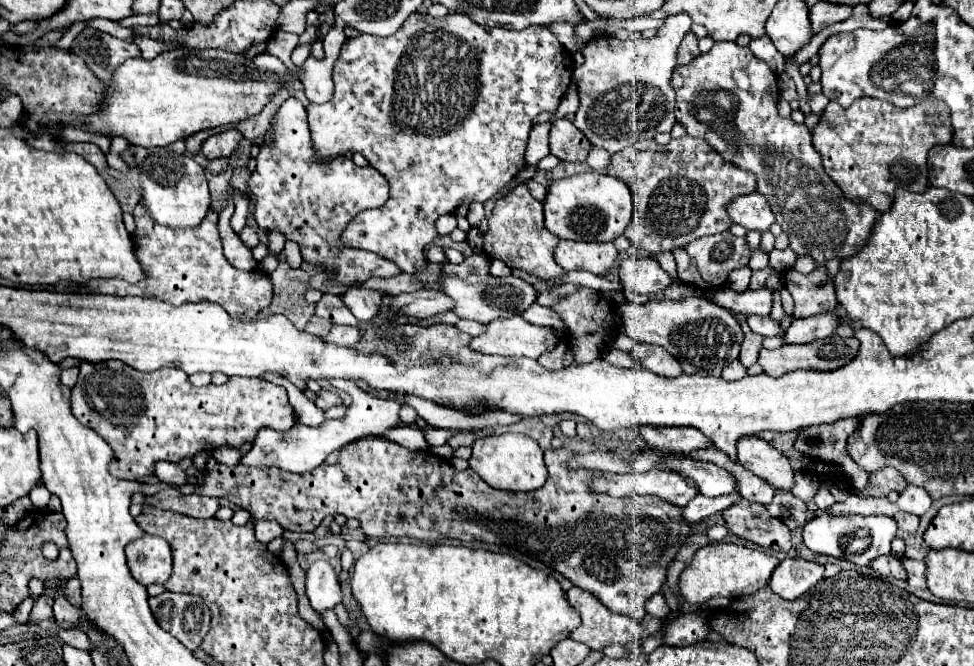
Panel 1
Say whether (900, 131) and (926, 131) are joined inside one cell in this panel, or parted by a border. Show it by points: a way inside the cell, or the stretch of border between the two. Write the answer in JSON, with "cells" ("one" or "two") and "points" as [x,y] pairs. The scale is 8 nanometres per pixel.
{"cells":"one","points":[[913,143]]}

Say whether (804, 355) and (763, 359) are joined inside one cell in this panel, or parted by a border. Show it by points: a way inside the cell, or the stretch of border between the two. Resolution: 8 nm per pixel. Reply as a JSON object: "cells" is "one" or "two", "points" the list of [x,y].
{"cells":"one","points":[[784,362]]}

